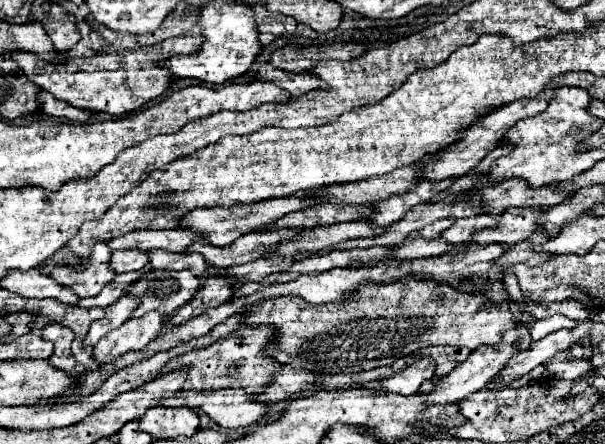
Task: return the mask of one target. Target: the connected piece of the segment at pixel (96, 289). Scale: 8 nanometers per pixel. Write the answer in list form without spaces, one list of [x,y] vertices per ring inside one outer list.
[[[95,244],[91,254],[93,260],[89,260],[83,272],[73,272],[73,268],[53,268],[53,274],[49,276],[63,286],[79,286],[73,288],[79,298],[97,296],[103,286],[115,278],[115,270],[109,266],[111,254],[113,250],[107,244]]]

